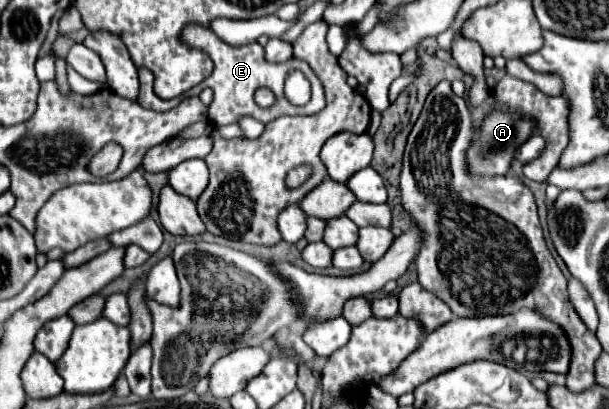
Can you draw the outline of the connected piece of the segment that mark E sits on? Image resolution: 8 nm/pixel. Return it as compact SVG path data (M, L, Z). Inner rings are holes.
M185 26L183 38L185 38L185 42L189 42L189 46L203 46L203 50L209 52L209 56L211 56L211 60L213 60L213 64L215 64L213 74L211 74L205 82L193 86L191 90L187 90L187 92L179 96L179 98L163 100L163 98L159 98L154 92L154 75L152 72L141 68L141 70L139 70L140 89L137 102L139 102L143 108L157 110L157 112L171 110L171 108L175 108L183 98L199 96L199 92L201 92L203 88L211 88L214 92L213 102L208 107L208 119L213 126L237 124L237 120L243 118L243 116L251 116L251 118L263 122L263 124L267 124L267 122L271 122L273 118L277 118L277 116L281 116L281 114L311 116L311 114L317 114L317 112L321 112L321 110L325 108L323 86L321 86L319 78L309 70L309 66L305 66L305 62L301 62L301 60L297 60L297 58L291 58L291 60L287 60L287 62L283 62L283 64L269 64L269 62L263 58L263 48L261 48L259 44L249 44L249 46L233 48L233 46L221 42L211 30L205 30L205 28L201 28L201 26ZM291 70L303 72L305 78L311 82L311 100L309 100L309 104L305 104L305 106L293 106L293 104L289 104L289 102L285 100L285 96L283 96L283 84L285 84L285 78L287 78L287 74L289 74ZM259 88L269 88L269 90L277 96L275 106L271 106L271 108L259 108L259 106L253 102L253 94L255 94L255 90L259 90Z

